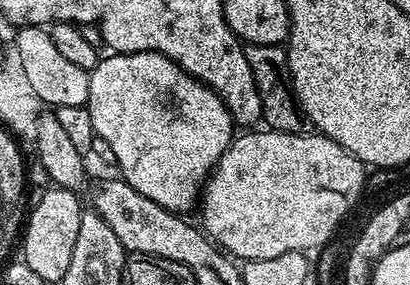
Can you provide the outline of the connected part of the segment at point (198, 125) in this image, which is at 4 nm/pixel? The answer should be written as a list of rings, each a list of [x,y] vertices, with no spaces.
[[[141,51],[140,53],[110,53],[99,58],[98,64],[94,66],[90,72],[90,84],[88,85],[88,97],[86,98],[86,110],[90,113],[90,120],[94,126],[95,136],[103,138],[108,143],[109,148],[115,153],[115,164],[120,172],[121,178],[126,180],[128,185],[132,185],[132,189],[136,189],[136,193],[140,193],[144,197],[148,197],[152,201],[156,201],[156,205],[160,205],[164,209],[175,213],[186,213],[190,206],[195,206],[196,196],[201,192],[205,182],[210,178],[211,171],[218,164],[218,158],[228,149],[230,140],[235,138],[236,124],[230,118],[230,110],[220,101],[218,94],[211,87],[193,79],[191,75],[179,69],[178,64],[173,63],[168,57],[164,57],[159,51]]]

